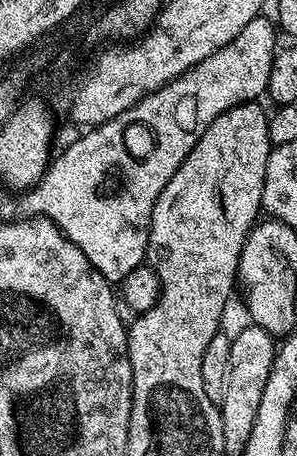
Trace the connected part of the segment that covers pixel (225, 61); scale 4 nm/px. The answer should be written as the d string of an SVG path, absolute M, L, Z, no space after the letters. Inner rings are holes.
M262 16L255 17L251 20L251 24L247 24L247 28L243 28L243 32L239 32L239 36L235 36L235 40L231 40L223 48L219 48L211 56L207 56L199 64L195 64L190 70L168 82L163 88L151 92L146 98L140 98L131 109L124 110L122 114L107 120L102 126L86 129L82 133L85 135L82 138L75 139L58 158L56 155L50 161L49 167L45 169L45 175L18 197L21 198L17 202L18 215L21 218L50 218L77 245L79 252L83 252L83 256L87 256L87 260L93 265L94 270L98 270L109 283L120 284L133 269L145 262L145 249L149 239L149 217L155 208L155 200L159 196L159 192L163 192L163 188L167 188L167 180L171 180L171 176L175 176L179 164L183 164L183 160L187 160L191 148L195 148L195 144L203 136L205 127L210 126L220 114L227 112L233 106L238 106L240 102L251 102L260 99L262 97L260 94L264 95L268 91L271 64L273 63L274 53L279 46L277 38L279 39L279 34L272 21Z

